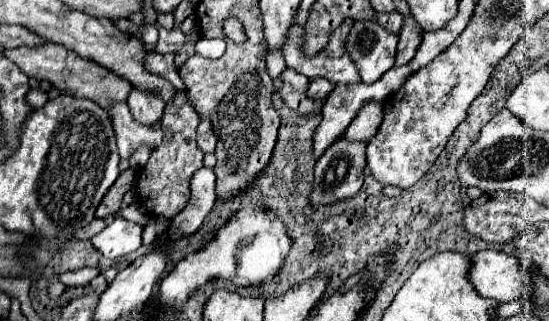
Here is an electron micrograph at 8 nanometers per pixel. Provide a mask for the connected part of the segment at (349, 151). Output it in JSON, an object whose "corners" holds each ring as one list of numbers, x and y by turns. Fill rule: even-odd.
{"corners":[[341,139,337,141,337,145,331,145,325,151,325,157,321,157,315,165,313,189,309,193,311,205,319,207,355,197,363,185,363,169,365,169,365,143,349,143]]}

